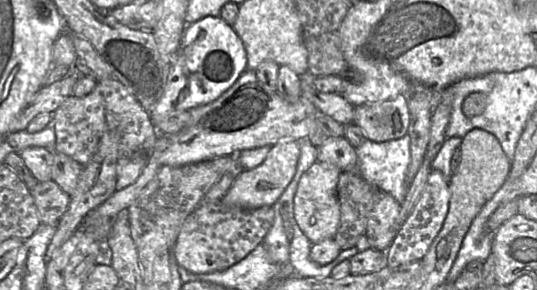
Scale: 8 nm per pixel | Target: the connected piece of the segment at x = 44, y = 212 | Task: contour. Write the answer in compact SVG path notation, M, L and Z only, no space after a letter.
M53 180L38 182L30 191L40 223L57 226L66 211L70 196Z

